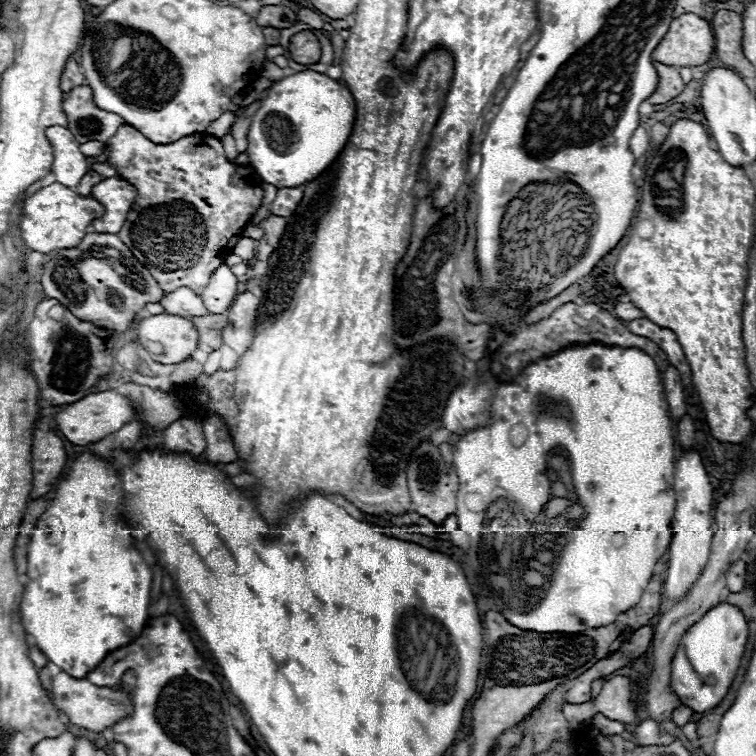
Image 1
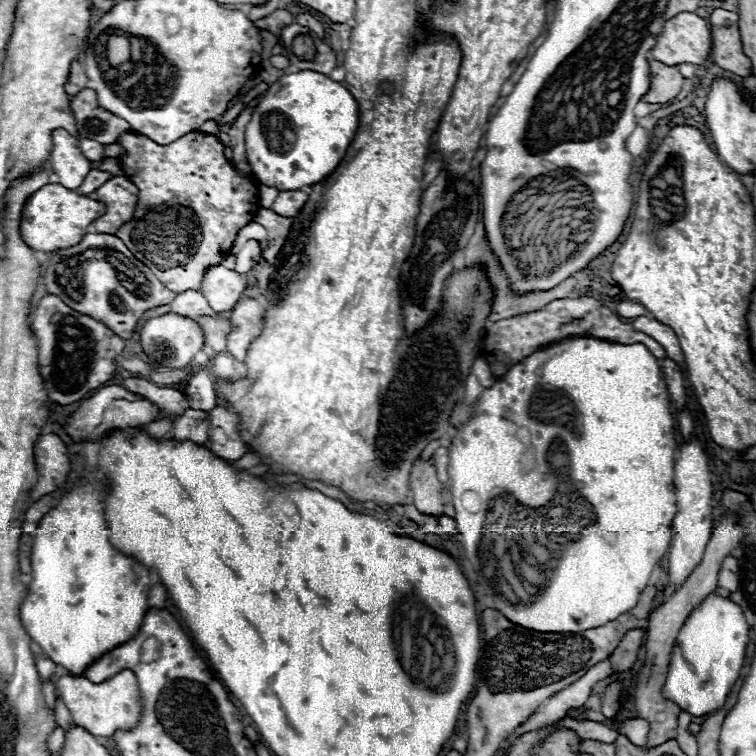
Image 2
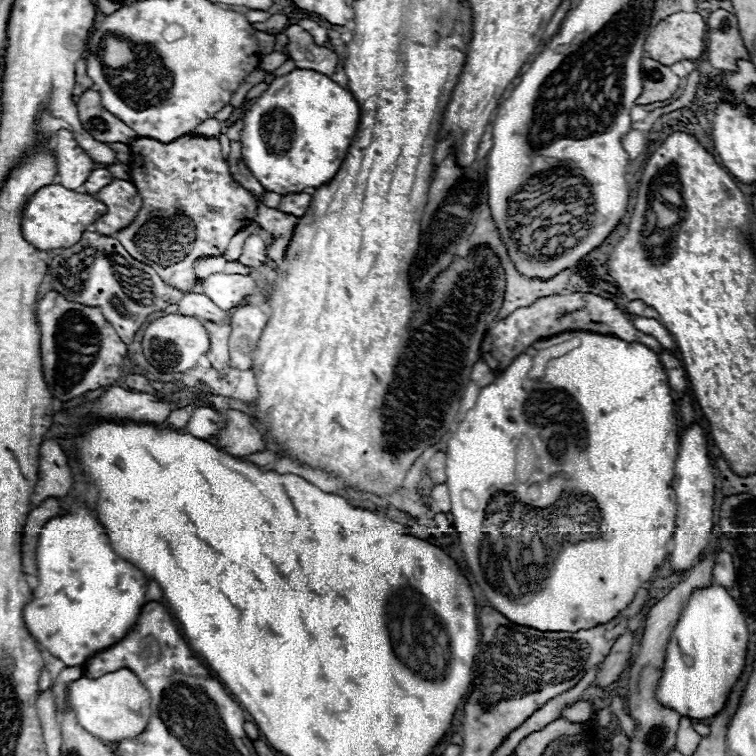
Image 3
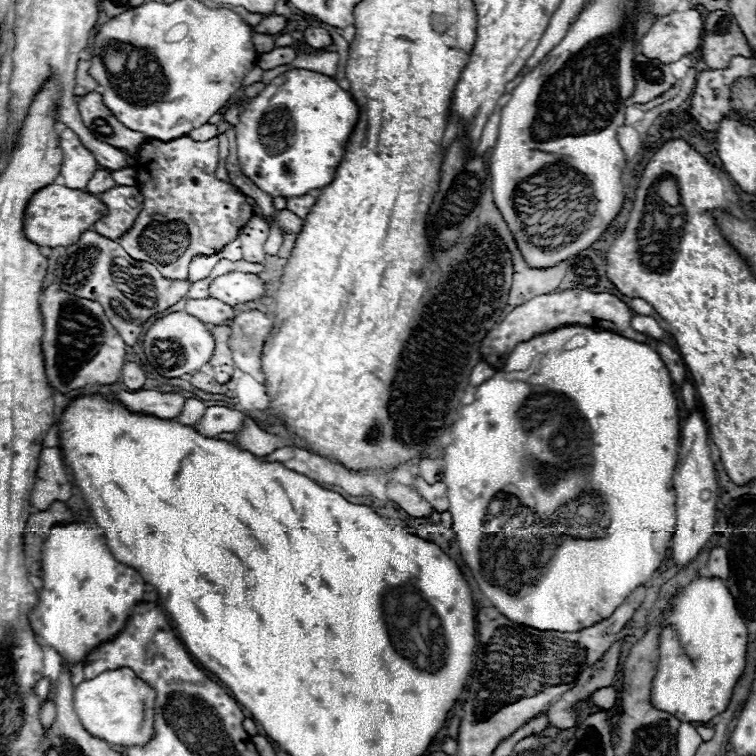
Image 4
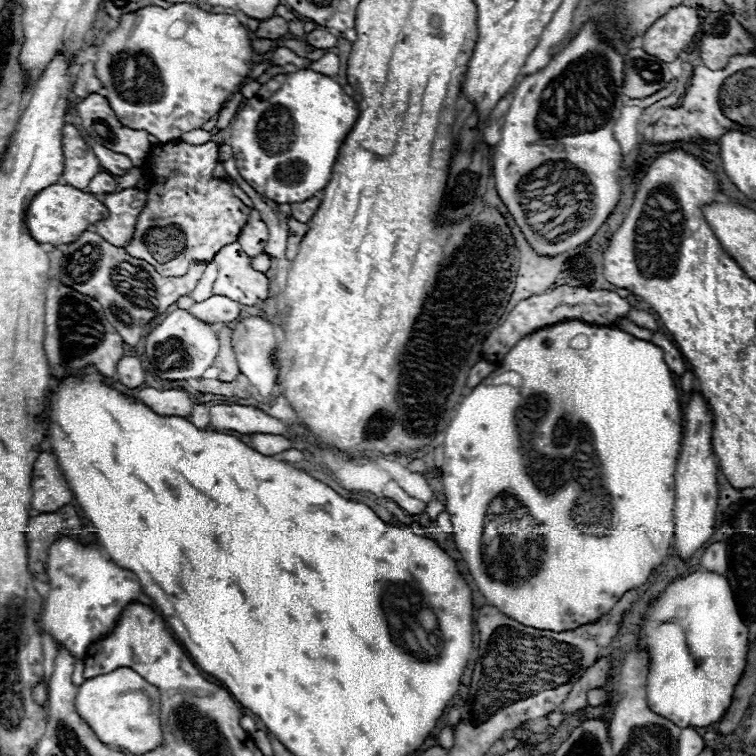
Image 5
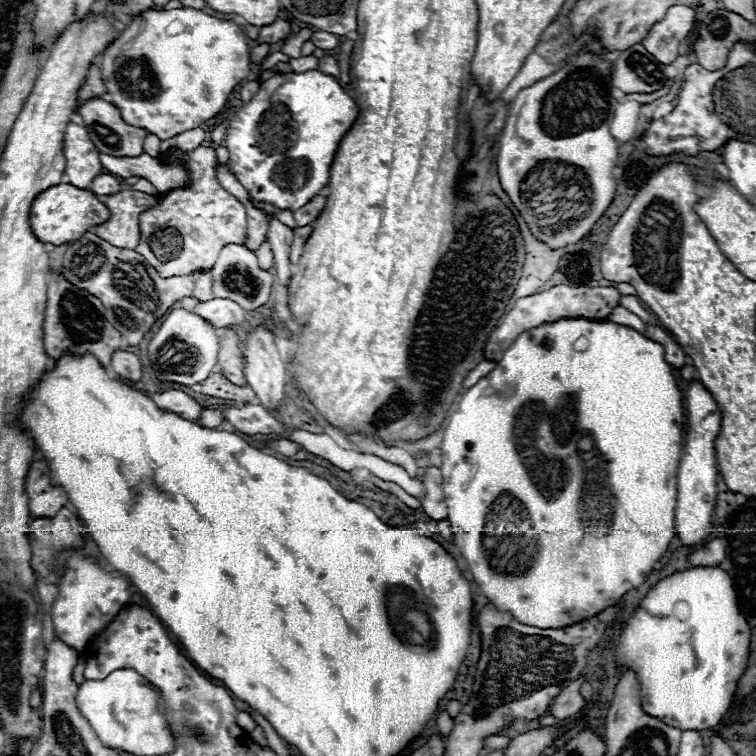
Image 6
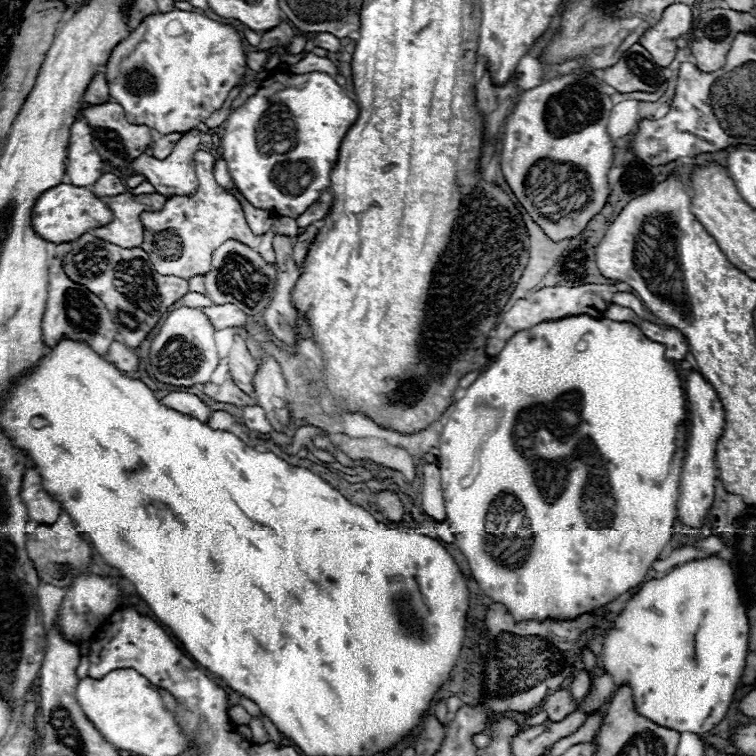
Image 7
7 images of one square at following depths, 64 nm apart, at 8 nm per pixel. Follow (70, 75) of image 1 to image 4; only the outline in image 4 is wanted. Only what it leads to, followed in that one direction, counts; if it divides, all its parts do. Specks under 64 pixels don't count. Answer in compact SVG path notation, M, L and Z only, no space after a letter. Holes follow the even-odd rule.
M80 60L78 68L76 68L76 86L74 86L76 96L84 96L88 92L94 92L98 86L98 82L88 74L88 70L90 70L90 62Z

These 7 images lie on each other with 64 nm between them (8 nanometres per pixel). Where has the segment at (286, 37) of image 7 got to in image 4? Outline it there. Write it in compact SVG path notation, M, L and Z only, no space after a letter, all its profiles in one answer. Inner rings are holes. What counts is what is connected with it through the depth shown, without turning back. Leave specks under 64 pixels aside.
M268 16L258 26L254 26L254 32L270 34L270 36L282 34L284 30L286 30L286 18L284 16Z

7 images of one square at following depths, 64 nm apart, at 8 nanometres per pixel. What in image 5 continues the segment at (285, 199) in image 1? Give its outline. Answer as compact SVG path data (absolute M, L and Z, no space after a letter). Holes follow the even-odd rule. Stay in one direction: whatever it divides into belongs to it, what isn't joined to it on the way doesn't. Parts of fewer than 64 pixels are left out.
M310 198L310 200L306 200L306 202L302 202L302 204L292 204L292 216L298 220L298 222L308 222L312 216L314 216L314 212L318 210L318 206L320 206L320 198Z

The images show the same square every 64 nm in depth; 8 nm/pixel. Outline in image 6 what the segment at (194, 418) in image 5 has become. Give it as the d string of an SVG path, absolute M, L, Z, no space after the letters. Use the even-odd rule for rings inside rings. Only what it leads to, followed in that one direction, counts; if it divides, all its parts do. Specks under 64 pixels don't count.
M202 410L202 418L198 420L198 424L206 428L218 428L224 424L224 414L220 410Z

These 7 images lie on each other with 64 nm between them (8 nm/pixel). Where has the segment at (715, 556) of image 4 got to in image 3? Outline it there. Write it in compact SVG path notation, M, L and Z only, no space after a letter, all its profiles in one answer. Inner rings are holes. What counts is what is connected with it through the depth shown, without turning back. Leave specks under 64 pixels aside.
M718 552L714 568L712 568L712 578L716 584L728 588L734 582L734 566L732 566L732 556L728 552Z

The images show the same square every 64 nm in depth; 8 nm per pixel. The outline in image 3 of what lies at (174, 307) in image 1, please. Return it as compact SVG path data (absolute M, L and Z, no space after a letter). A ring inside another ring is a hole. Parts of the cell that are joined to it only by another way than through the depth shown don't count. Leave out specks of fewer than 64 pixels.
M184 294L184 298L178 302L180 310L186 312L186 316L194 316L198 320L212 320L212 322L224 322L230 316L230 310L218 308L208 296L204 294Z

